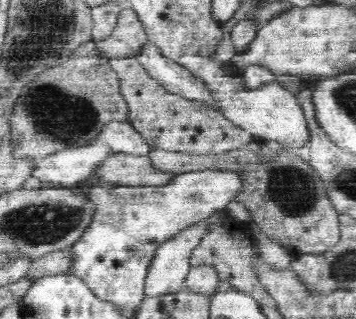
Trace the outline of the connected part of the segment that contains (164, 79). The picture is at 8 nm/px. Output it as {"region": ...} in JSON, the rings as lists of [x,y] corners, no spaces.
{"region":[[[147,44],[136,58],[144,64],[147,72],[167,90],[187,100],[201,103],[222,112],[220,100],[214,90],[190,68],[167,58],[153,44]]]}

